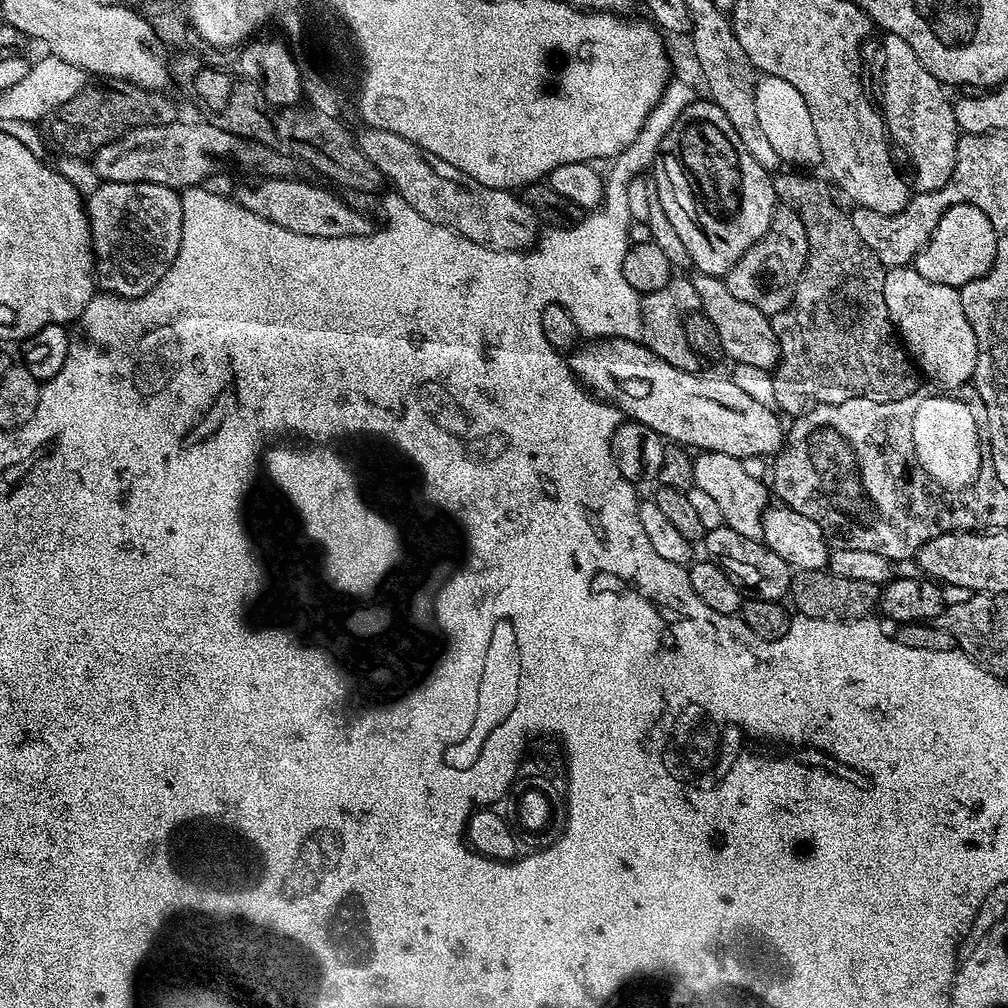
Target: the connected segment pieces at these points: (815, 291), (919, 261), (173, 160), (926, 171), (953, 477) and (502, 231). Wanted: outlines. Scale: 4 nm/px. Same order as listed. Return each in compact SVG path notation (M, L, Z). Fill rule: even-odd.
M796 170L784 171L773 179L772 185L777 201L794 210L794 214L802 218L802 226L806 226L808 261L796 284L790 306L771 321L780 344L780 358L772 372L775 407L785 417L795 418L818 404L829 403L833 398L853 400L860 396L874 402L896 402L907 396L915 397L918 372L894 331L892 319L888 317L884 301L884 265L862 242L862 238L858 238L849 213L836 205L833 189L823 179L799 176L801 173Z
M959 204L958 206L950 206L950 210L946 210L946 214L942 214L942 218L934 226L934 232L930 234L924 248L916 255L914 267L922 278L959 290L964 284L969 284L985 276L992 269L995 257L996 231L994 226L990 226L990 218L986 218L986 214L982 214L982 210L978 210L978 206Z
M210 122L136 128L100 147L92 157L92 165L105 183L148 182L183 190L203 185L207 176L215 174L216 160L233 160L242 171L253 172L256 178L292 178L298 169L291 156L278 154L278 150L270 150L253 140L243 140Z
M887 34L883 39L884 69L880 72L878 108L884 117L884 127L891 143L897 149L904 148L912 163L911 187L916 192L933 192L948 184L962 135L956 127L953 101L948 100L940 81L918 62L918 54L910 50L904 39L898 38L898 34Z
M924 396L918 402L920 410L916 414L916 442L925 469L930 470L939 484L946 489L952 484L971 487L984 464L982 434L981 431L980 434L978 432L979 421L971 414L968 405L956 396Z
M365 127L363 131L364 133L356 136L356 144L360 147L360 152L370 162L374 162L374 166L378 166L378 170L389 185L393 184L396 187L393 188L395 195L402 197L422 218L435 224L445 224L447 228L452 229L459 236L464 236L470 242L499 252L523 252L537 243L542 232L542 225L519 195L502 188L482 186L466 174L462 174L454 166L450 166L450 162L442 162L442 158L423 152L414 142L393 132L387 132L384 128Z

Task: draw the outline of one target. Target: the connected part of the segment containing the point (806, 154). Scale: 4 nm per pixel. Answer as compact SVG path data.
M763 75L756 83L754 112L761 127L781 163L796 168L820 164L821 150L817 134L811 121L810 110L805 98L790 82L782 78Z

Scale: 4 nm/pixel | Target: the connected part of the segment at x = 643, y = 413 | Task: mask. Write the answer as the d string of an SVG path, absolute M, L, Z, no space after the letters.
M597 339L585 344L581 352L573 351L568 357L573 356L567 357L566 363L571 368L572 375L599 399L619 408L625 417L645 424L665 441L689 449L696 448L700 452L730 454L739 461L751 456L768 458L779 453L786 435L785 425L780 425L781 417L769 405L754 402L754 398L739 389L731 378L715 380L712 376L704 376L705 374L680 372L668 362L662 362L643 343L635 340Z

